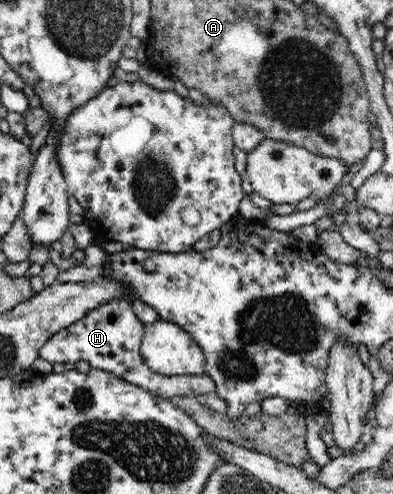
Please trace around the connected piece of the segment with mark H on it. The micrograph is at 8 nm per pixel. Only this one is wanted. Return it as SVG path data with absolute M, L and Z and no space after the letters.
M105 302L90 310L70 327L55 332L48 343L38 350L38 356L52 365L55 362L75 363L85 360L85 362L89 362L90 368L113 372L118 377L123 377L164 399L173 396L194 396L194 394L216 392L216 381L207 374L203 374L203 376L197 374L165 376L151 371L140 355L144 330L145 324L135 315L131 302Z

